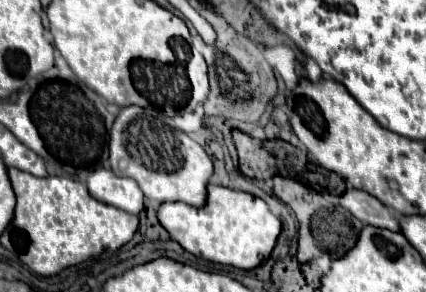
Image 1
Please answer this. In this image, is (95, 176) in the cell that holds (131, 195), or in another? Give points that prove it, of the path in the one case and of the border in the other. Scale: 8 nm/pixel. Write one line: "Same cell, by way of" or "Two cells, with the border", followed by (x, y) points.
Same cell, by way of (127, 198), (109, 189)

